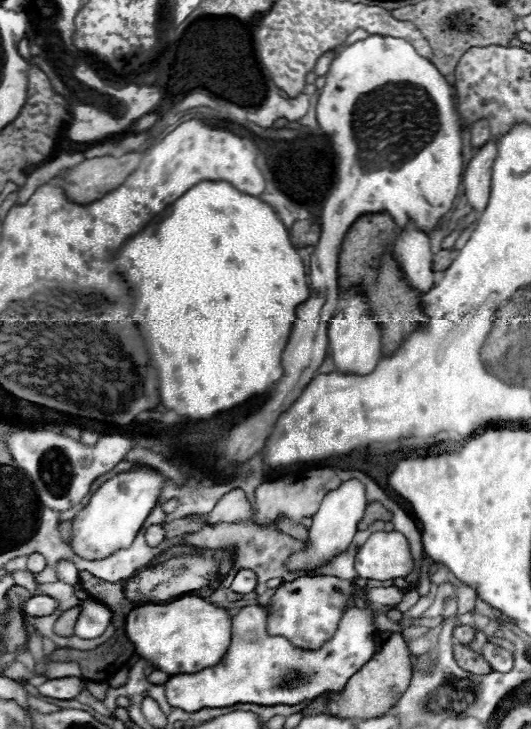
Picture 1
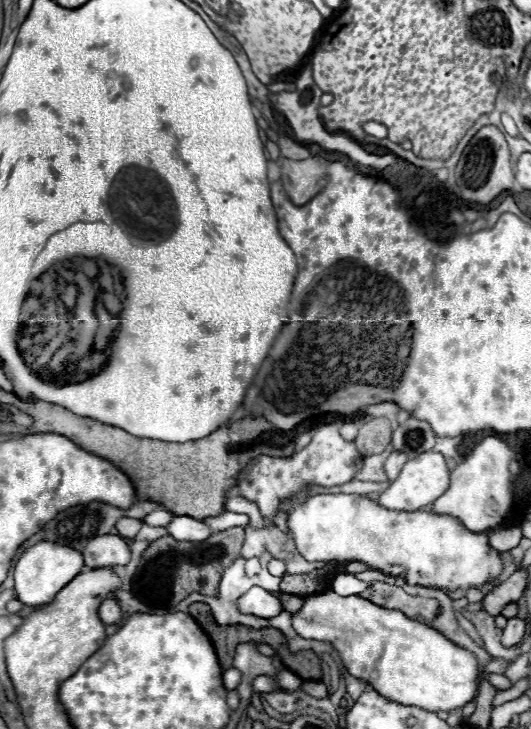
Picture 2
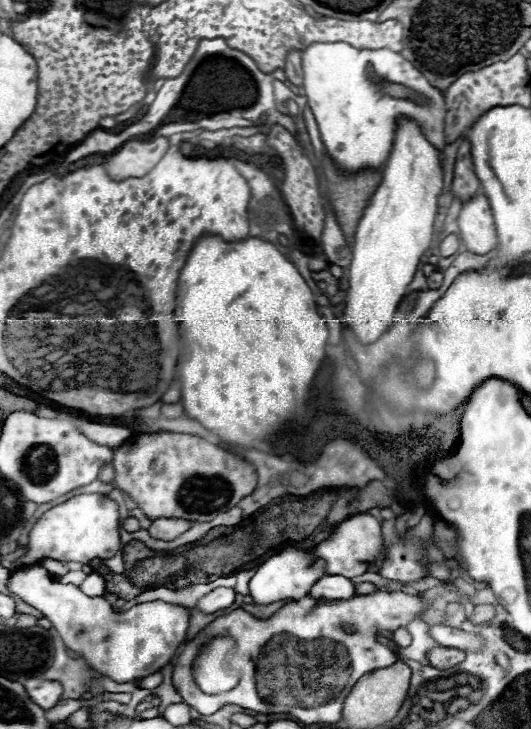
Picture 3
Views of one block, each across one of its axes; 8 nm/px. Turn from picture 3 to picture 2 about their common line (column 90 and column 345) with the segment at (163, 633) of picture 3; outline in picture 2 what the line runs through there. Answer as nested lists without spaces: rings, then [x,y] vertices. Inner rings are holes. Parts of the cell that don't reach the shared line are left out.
[[[336,592],[308,596],[304,606],[292,614],[292,626],[302,638],[330,642],[340,654],[342,664],[350,672],[350,676],[368,682],[384,698],[394,700],[398,704],[420,706],[430,712],[440,712],[440,710],[450,712],[474,700],[474,692],[478,690],[478,684],[476,684],[478,682],[478,662],[474,654],[452,644],[438,630],[418,620],[412,620],[398,610],[380,608],[360,596],[338,596]]]

